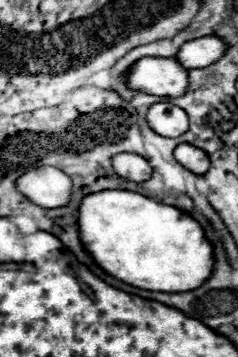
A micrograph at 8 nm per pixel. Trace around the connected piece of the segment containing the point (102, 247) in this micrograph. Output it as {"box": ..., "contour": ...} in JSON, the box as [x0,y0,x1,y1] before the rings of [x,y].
{"box":[78,189,214,291],"contour":[[[114,189],[86,195],[78,207],[78,233],[100,269],[138,289],[192,291],[212,275],[214,253],[202,227],[184,211],[140,193]]]}

